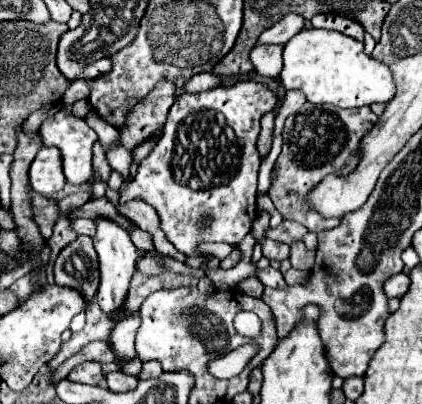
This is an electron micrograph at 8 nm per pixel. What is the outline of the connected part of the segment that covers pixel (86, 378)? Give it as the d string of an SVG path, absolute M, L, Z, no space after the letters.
M83 362L79 366L75 366L67 380L79 382L79 384L89 384L89 386L97 386L103 380L103 372L101 372L101 364L95 362Z

